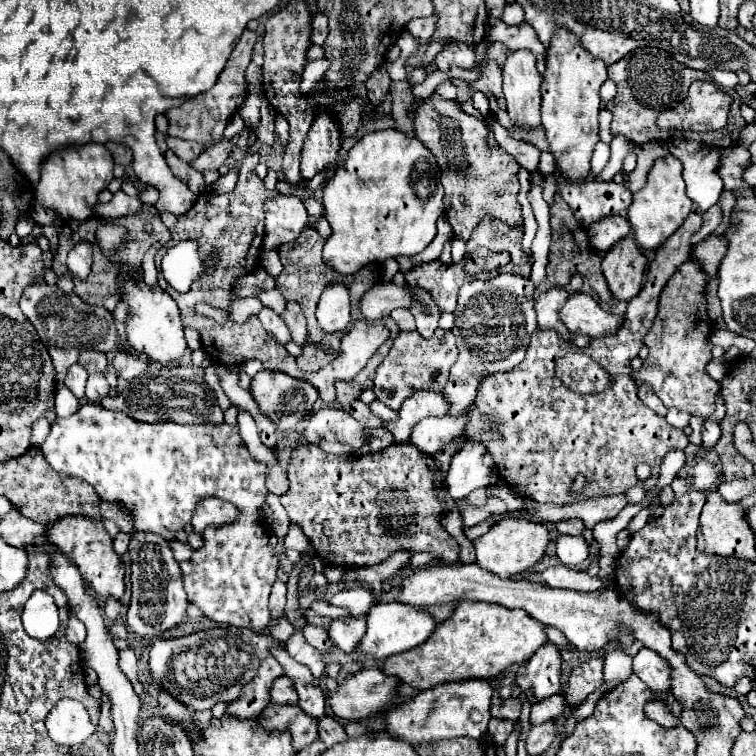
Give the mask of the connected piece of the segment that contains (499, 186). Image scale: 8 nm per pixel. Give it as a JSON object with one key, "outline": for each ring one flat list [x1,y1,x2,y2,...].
{"outline":[[434,92,418,106,414,116,414,128,416,138,426,148,430,148,440,166,445,215,452,222,456,238,468,240,472,230,484,216,498,218,508,226,522,226,522,210,516,200,520,190,520,166,502,148,490,148,486,144,488,127,482,120,465,113,458,106,458,102,446,100]]}

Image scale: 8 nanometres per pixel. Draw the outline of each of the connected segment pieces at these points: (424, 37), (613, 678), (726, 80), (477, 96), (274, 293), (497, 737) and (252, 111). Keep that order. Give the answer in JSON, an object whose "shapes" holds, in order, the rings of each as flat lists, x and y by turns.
{"shapes":[[[434,16,410,20,410,22,406,24,406,30,408,30,414,38,418,38,418,40,422,42,420,46,424,46,424,44,428,42,428,38,434,34]],[[622,646,604,656,604,662,606,662,604,664,604,682,608,684,608,688,614,688,616,684,624,682,630,676,630,672,632,672,630,660,632,658,624,654]],[[706,70,708,74,722,87,733,88,738,85,738,76,734,72,727,72,725,70]],[[474,92,472,94,472,102,474,102,474,108,486,118,488,112,490,112,490,104,488,104,488,98,482,94,482,92]],[[274,288,274,290,262,290,262,292,256,294,256,298,262,302,262,306,272,308,276,314,282,314,282,308,286,304,286,298,280,294,278,288]],[[492,718,492,720,490,720,490,726,488,726,488,732,490,732,490,736,494,738,494,742,496,742,498,746,502,746,504,740,508,738,508,734,512,732,512,728,514,728,514,722,512,722,512,720]],[[248,94,244,106,240,108,240,116,246,122,246,126,250,130,258,128,258,120,260,120,260,104,262,104,262,96,256,94]]]}

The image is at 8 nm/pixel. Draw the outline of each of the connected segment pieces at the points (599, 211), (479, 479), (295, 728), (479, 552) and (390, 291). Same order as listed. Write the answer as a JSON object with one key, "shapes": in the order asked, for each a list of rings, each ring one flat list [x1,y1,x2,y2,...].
{"shapes":[[[566,182,556,184,560,198,570,204,574,218,584,226,620,214,632,204,632,194,624,184,616,182]],[[466,442,462,452,454,456,446,478,448,492,454,500,466,498,472,490,496,482,498,482,498,472,494,468,494,462,490,460,490,454,486,452,486,448,482,448,482,444,472,444,472,442]],[[268,704,258,716,258,722,268,732,288,730,292,734,292,746,296,750,302,750,304,746,318,740,318,718,312,718,310,714,302,712,298,704,292,704,292,706]],[[504,516,484,536,474,540,476,562,480,568,484,568,496,576,510,578,514,574,520,574,520,572,528,570,530,566,534,566,542,558,548,542,550,542,550,534,548,534,546,526,534,524,520,516]],[[378,282,370,288,360,304,360,310,366,320,374,322,388,316,396,308,410,308,414,294,408,286,396,286,394,282]]]}

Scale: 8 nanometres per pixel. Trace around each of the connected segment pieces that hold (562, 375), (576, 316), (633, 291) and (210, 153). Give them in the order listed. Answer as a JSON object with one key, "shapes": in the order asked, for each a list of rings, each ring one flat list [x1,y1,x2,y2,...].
{"shapes":[[[572,352,558,360,556,376,564,382,566,388,588,394,588,392,604,392,612,386,612,376,598,366,588,364,588,356,582,352]],[[584,292,570,294,566,298,564,306,560,308,560,318,570,334,586,334,592,338,616,332,622,324,622,316,606,312,598,300]],[[632,236,602,258,602,274,614,300,632,300,642,288,644,270,646,256,638,250]],[[220,140,218,144,214,144,212,148,206,148,202,152,202,156,198,156,198,160,194,160,194,168,202,170,218,170,234,152,234,142,232,140]]]}

